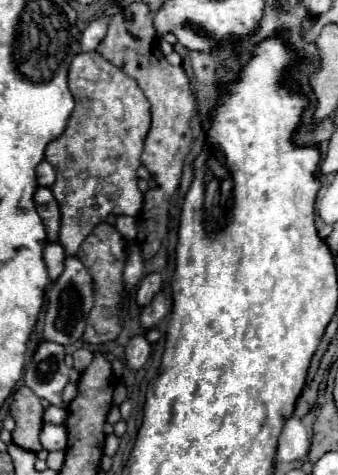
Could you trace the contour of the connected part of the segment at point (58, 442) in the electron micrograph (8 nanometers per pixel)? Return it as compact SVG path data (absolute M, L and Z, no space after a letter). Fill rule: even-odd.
M44 424L40 430L40 444L44 450L54 452L65 450L68 442L66 440L66 428L64 424Z

